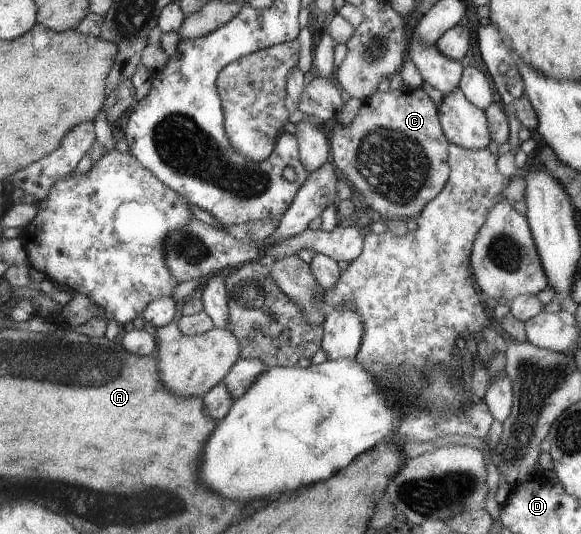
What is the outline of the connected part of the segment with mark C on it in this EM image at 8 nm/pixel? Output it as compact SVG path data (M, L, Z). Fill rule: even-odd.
M421 88L407 89L407 90L392 90L388 92L375 91L371 96L368 96L355 115L355 118L348 124L342 125L341 123L335 123L332 126L332 130L328 132L329 144L331 151L331 162L336 166L336 170L339 172L341 178L346 181L350 186L353 186L354 190L358 191L364 196L364 205L366 208L372 208L379 212L381 216L385 216L388 219L418 219L419 214L426 208L426 205L434 200L439 193L442 192L443 187L447 184L450 178L450 163L449 163L449 140L446 137L444 130L442 129L442 123L440 122L438 108L436 104L429 98L429 95Z

